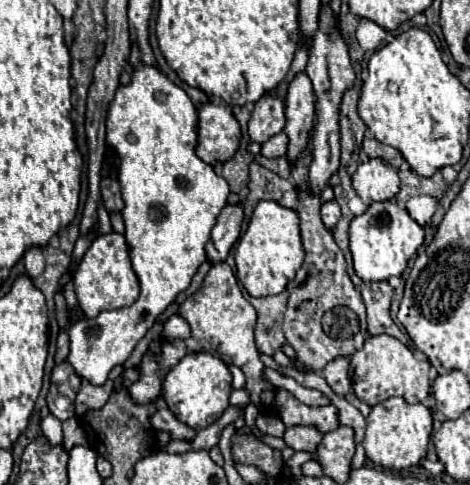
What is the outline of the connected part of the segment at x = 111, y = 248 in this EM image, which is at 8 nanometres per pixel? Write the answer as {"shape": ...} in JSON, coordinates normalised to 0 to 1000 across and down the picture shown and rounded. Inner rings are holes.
{"shape":[[[238,476],[230,485],[209,485],[196,497],[196,505],[187,509],[187,518],[174,530],[166,559],[157,567],[157,600],[166,612],[166,633],[174,637],[179,654],[187,654],[187,658],[209,654],[209,645],[217,645],[217,641],[272,633],[294,616],[298,584],[277,546],[264,485],[251,485]]]}

